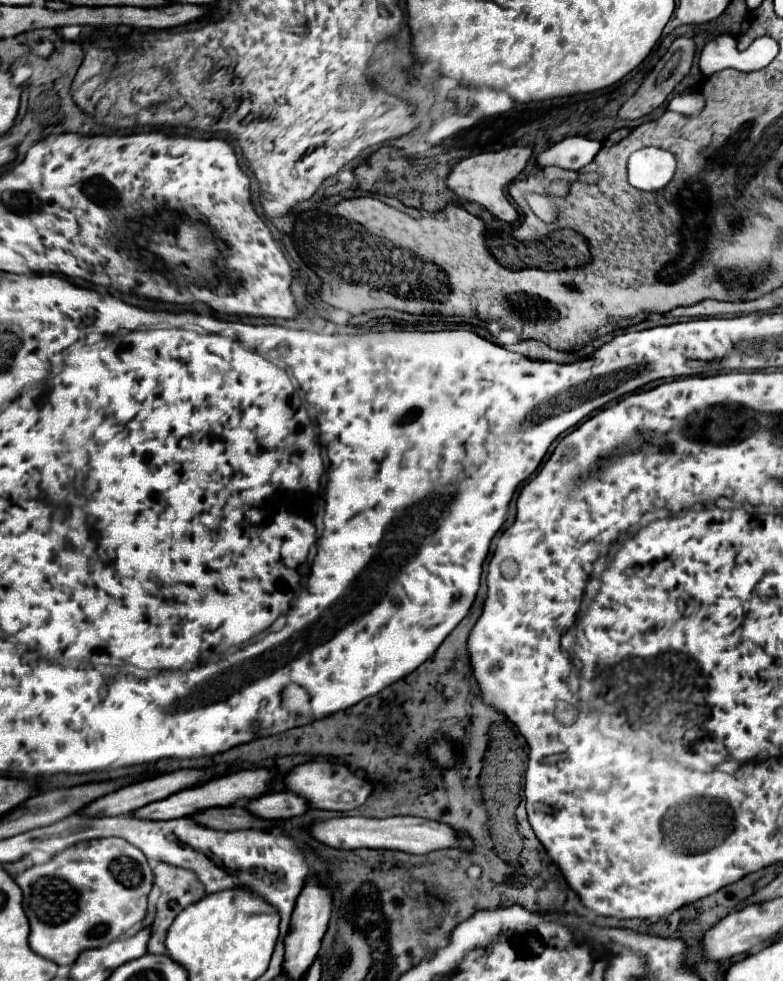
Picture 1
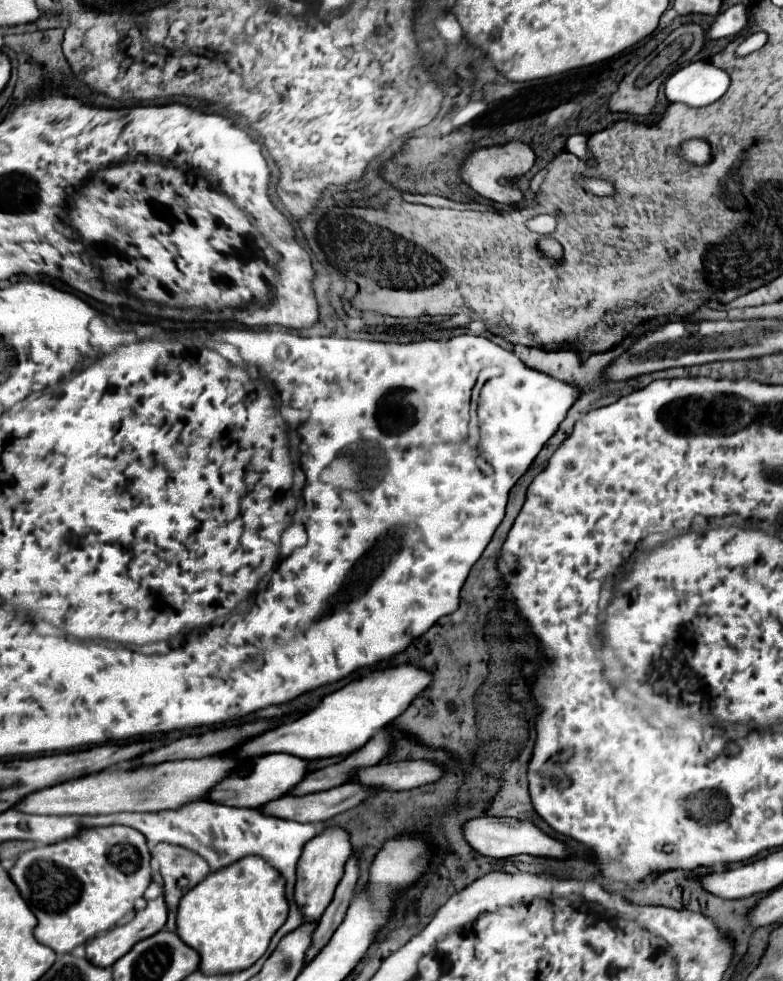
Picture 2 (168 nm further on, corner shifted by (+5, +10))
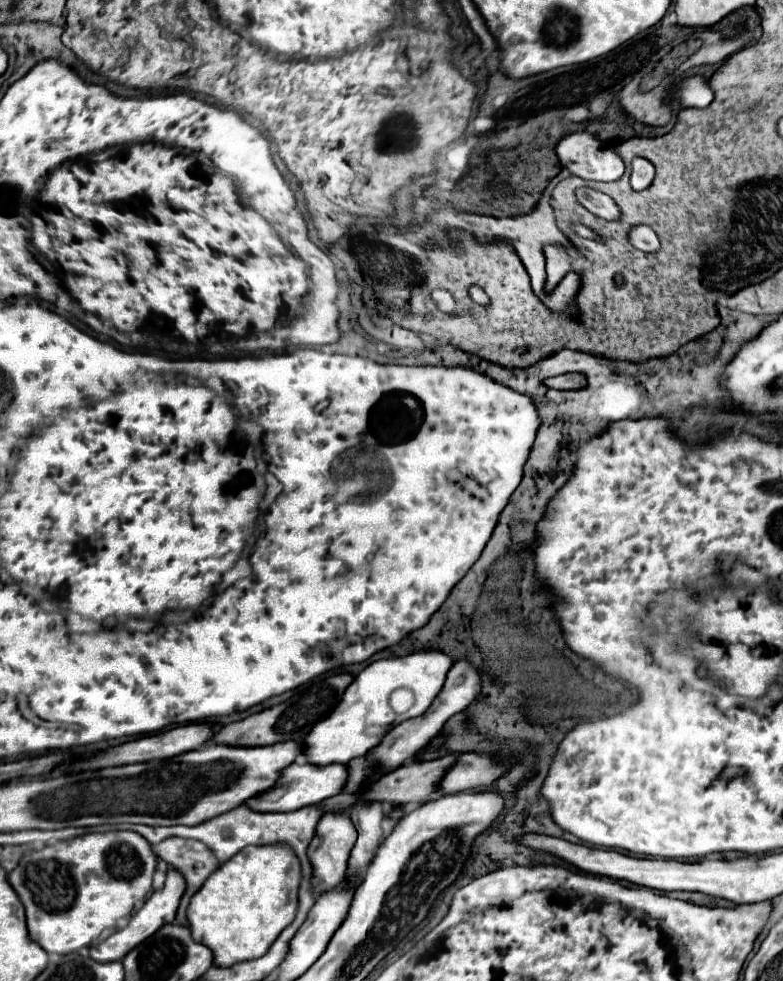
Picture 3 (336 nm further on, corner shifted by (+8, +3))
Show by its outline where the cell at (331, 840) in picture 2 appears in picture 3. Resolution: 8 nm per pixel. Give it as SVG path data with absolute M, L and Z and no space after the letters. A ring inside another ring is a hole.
M339 811L339 813L325 813L321 817L321 821L317 823L315 839L311 841L311 847L309 847L309 859L315 869L313 891L327 891L331 887L337 887L345 879L349 853L351 853L355 841L357 841L357 829L355 829L349 813Z

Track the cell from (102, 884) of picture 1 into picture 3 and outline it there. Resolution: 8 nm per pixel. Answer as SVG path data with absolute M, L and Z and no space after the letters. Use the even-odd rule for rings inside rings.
M87 833L71 841L57 841L55 845L27 853L9 873L9 883L19 893L19 899L25 905L29 937L47 953L67 955L81 947L93 945L93 941L97 941L105 929L115 929L117 921L133 911L135 901L147 897L153 891L155 867L157 855L153 853L149 841L143 839L139 833Z

